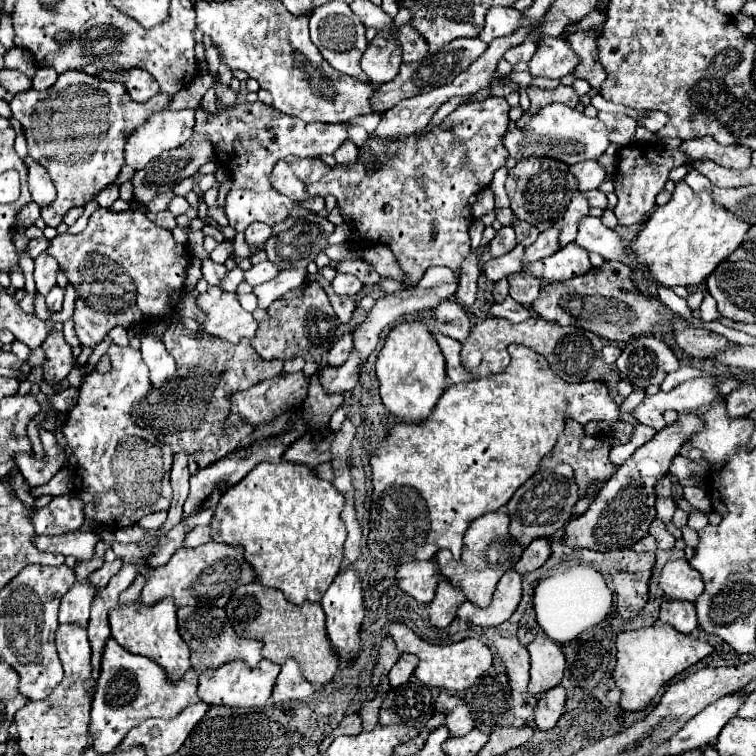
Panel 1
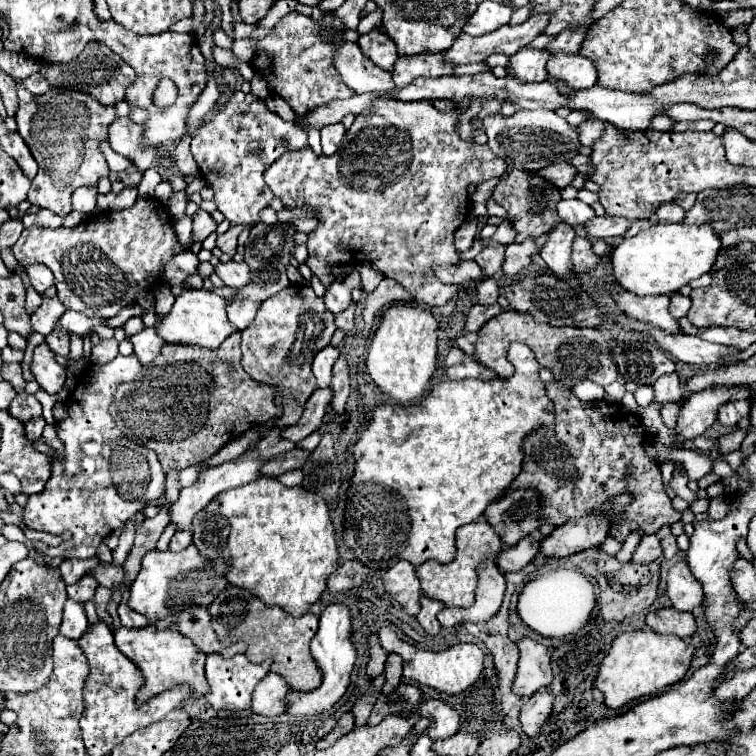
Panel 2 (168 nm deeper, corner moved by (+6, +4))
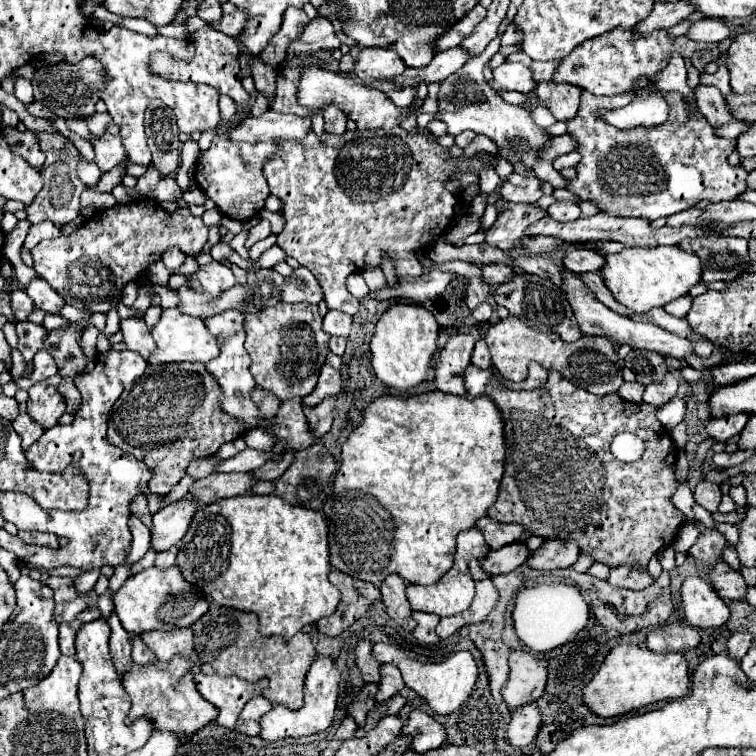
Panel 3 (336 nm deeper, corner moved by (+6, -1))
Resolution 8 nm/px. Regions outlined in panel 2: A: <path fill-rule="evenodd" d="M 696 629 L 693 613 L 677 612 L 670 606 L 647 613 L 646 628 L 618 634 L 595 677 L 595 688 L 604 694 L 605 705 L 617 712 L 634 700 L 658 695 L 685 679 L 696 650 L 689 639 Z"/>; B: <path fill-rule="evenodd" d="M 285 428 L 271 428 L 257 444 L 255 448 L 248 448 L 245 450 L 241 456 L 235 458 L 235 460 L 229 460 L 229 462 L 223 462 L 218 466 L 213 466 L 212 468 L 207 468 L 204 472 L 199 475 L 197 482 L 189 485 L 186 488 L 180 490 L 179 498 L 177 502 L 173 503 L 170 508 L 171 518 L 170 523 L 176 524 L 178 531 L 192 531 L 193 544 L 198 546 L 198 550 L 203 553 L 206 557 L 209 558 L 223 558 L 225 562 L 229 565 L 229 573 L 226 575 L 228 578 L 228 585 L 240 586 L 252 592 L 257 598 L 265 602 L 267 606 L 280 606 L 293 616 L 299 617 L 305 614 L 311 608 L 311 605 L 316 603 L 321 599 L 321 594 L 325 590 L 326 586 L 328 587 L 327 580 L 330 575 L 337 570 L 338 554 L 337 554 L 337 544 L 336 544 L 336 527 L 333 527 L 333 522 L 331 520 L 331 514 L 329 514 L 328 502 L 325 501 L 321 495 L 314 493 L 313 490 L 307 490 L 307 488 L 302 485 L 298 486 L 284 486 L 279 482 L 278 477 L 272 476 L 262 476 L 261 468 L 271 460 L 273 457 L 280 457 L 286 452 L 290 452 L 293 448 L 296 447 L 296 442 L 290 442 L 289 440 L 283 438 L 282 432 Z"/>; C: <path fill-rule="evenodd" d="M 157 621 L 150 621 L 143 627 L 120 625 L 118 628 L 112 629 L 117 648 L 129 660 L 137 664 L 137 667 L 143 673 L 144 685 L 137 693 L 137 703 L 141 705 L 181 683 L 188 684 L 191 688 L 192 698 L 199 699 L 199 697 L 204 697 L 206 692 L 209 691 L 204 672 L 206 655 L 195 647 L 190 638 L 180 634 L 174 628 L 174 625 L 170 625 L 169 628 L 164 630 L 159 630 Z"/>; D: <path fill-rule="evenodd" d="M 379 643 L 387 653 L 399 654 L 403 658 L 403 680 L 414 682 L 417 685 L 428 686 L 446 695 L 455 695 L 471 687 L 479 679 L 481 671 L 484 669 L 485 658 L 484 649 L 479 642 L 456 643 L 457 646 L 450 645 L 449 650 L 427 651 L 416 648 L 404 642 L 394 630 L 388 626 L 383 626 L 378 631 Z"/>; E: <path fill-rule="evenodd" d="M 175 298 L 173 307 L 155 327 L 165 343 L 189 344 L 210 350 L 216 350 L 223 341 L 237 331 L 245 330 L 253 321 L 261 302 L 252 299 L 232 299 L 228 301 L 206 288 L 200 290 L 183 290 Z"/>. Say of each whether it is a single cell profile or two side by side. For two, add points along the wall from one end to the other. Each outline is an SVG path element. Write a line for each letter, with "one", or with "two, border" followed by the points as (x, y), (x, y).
A: two, border (646, 628), (650, 628), (658, 633), (671, 633), (688, 640)
B: two, border (262, 476), (255, 481), (221, 491), (191, 521), (191, 529)
C: one
D: one
E: two, border (229, 301), (228, 318), (238, 330)

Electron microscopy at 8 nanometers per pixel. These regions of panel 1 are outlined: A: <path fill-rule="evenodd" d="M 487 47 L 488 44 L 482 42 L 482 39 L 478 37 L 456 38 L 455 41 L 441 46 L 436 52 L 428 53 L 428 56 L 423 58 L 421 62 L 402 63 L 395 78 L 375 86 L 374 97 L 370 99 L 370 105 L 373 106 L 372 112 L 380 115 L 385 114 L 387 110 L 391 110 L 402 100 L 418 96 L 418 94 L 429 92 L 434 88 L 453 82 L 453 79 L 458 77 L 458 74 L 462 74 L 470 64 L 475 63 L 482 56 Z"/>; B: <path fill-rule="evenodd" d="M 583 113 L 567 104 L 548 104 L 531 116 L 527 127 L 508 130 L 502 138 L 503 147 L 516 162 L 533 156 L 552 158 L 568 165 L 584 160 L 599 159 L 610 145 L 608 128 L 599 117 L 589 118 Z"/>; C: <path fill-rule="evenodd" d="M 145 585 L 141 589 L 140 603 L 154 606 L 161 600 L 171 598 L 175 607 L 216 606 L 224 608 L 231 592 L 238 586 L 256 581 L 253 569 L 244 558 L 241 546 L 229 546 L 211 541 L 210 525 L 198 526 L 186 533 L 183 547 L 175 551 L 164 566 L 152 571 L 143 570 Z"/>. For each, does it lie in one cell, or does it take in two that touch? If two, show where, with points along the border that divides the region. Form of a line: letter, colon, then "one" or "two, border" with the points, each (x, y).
A: one
B: one
C: two, border (210, 541), (191, 548), (183, 547)

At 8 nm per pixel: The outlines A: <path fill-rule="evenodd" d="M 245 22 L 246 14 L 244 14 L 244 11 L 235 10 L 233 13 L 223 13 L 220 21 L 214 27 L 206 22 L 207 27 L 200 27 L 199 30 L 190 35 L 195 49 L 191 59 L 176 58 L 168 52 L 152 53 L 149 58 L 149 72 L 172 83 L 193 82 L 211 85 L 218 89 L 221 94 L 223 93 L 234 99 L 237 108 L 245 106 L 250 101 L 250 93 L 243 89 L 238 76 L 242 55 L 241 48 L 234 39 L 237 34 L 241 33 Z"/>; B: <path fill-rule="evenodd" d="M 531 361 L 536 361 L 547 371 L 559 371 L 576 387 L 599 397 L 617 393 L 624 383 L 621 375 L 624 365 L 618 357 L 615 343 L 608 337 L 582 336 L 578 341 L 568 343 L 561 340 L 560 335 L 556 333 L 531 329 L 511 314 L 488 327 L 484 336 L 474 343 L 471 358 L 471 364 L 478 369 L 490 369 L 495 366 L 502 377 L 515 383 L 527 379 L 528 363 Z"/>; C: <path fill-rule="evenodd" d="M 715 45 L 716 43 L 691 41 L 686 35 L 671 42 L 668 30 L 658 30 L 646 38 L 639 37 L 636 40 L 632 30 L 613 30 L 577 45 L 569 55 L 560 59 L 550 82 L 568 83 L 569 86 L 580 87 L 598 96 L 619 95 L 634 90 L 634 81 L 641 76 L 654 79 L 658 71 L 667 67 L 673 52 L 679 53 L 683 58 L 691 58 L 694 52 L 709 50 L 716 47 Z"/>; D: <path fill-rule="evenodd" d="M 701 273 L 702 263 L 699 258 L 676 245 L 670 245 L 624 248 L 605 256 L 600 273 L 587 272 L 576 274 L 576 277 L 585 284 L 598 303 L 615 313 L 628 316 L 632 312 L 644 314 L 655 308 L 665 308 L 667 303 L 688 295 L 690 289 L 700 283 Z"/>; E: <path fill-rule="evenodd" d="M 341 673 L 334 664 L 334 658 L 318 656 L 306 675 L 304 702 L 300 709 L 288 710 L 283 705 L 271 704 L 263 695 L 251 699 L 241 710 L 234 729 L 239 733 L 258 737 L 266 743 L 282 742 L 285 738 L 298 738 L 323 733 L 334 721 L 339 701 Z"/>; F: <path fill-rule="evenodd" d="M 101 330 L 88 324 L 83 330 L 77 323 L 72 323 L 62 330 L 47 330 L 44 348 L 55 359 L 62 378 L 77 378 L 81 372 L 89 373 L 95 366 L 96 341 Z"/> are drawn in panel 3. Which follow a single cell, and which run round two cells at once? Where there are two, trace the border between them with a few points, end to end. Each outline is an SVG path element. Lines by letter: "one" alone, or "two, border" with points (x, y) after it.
A: two, border (207, 26), (220, 31), (233, 37)
B: two, border (483, 337), (489, 351), (492, 365)
C: one
D: two, border (600, 273), (604, 285), (611, 292), (612, 296), (631, 312)
E: two, border (272, 704), (259, 721), (258, 735)
F: two, border (84, 330), (80, 335), (82, 352), (88, 358), (84, 371)

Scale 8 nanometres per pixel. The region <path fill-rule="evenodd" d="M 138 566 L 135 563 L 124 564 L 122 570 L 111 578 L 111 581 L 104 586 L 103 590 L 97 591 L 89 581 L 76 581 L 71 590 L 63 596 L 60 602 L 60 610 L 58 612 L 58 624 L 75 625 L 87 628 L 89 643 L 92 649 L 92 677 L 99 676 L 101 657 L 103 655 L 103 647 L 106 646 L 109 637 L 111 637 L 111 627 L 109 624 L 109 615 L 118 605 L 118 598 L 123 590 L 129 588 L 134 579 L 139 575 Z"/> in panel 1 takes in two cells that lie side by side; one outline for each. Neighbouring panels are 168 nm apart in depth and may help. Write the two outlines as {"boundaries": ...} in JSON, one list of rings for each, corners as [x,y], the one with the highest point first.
{"boundaries":[[[[135,563],[124,564],[122,570],[111,578],[103,590],[95,593],[88,622],[87,633],[92,649],[92,677],[99,676],[103,647],[111,637],[109,615],[118,605],[118,598],[123,590],[129,588],[134,579],[139,575],[138,566]]],[[[76,581],[60,602],[58,624],[86,627],[96,592],[98,591],[89,581]]]]}

